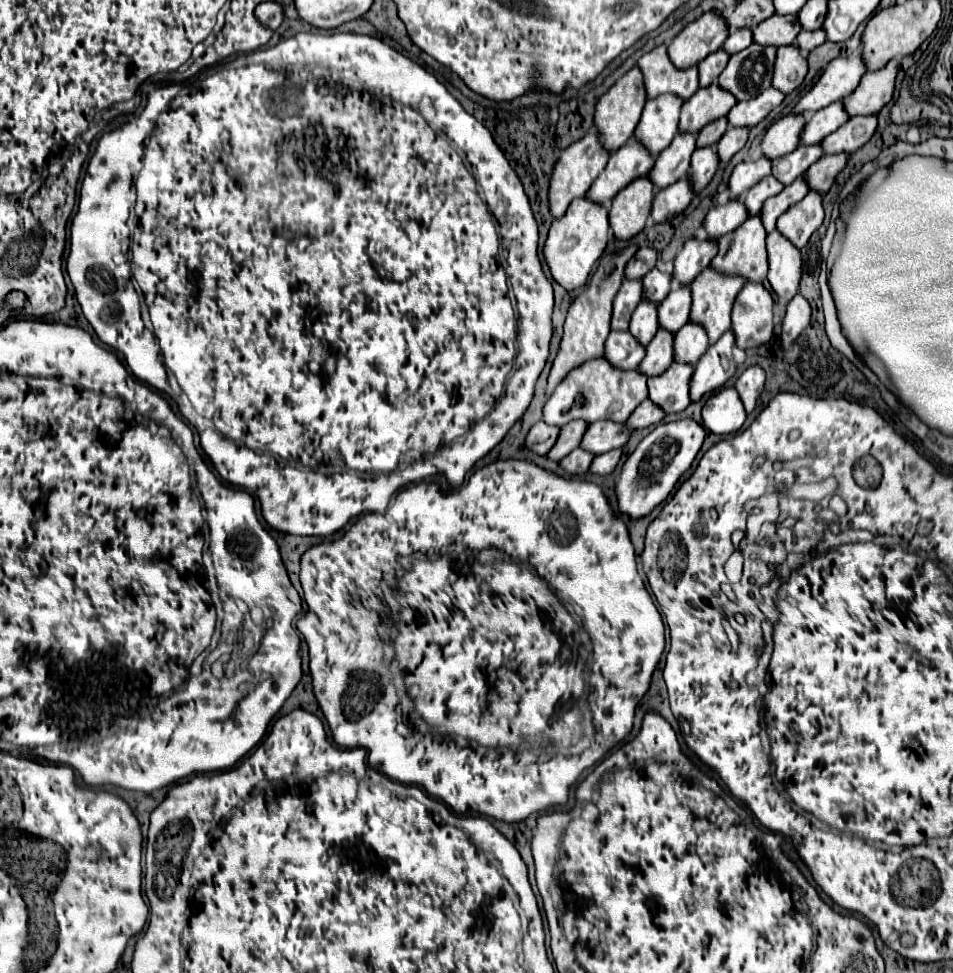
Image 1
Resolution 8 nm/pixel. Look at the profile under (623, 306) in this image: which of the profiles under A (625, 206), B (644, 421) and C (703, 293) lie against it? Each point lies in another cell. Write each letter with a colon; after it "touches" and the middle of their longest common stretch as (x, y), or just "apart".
A: apart
B: apart
C: apart

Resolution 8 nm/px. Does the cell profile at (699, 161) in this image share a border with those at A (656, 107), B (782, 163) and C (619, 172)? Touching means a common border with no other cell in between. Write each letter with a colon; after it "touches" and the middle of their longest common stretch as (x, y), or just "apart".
A: apart
B: apart
C: apart

